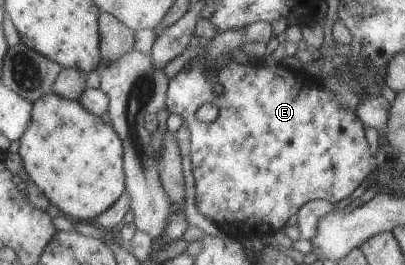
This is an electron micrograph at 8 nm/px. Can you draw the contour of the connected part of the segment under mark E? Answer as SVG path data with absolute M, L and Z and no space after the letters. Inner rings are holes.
M230 60L216 77L207 76L208 69L209 65L206 62L188 62L174 77L170 78L166 109L169 114L181 114L186 119L191 133L191 163L195 177L197 210L201 215L217 225L220 231L226 233L226 236L239 236L246 242L251 243L253 239L258 240L262 236L274 235L280 229L283 229L288 223L288 219L292 215L297 215L298 211L309 201L322 199L327 200L334 206L338 205L339 202L343 203L343 200L346 201L362 185L366 177L370 177L370 173L377 169L378 159L372 153L372 147L370 147L370 143L366 139L365 125L356 111L352 111L351 106L342 107L339 96L330 87L324 87L304 68L296 70L284 64L283 61L278 62L276 65L265 65L263 61L262 63L251 61L245 65L240 65L240 63ZM214 83L223 86L224 93L221 96L214 93ZM204 103L212 103L218 108L219 114L214 122L204 123L204 121L200 121L196 117L198 109Z

